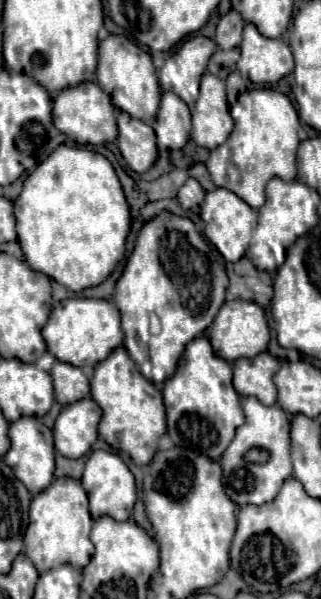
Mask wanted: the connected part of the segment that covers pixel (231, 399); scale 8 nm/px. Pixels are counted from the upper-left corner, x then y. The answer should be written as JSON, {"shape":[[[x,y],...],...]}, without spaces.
{"shape":[[[198,336],[184,350],[178,370],[164,382],[164,404],[168,416],[168,434],[176,446],[200,452],[218,460],[234,438],[234,432],[244,424],[240,396],[232,388],[232,366],[220,360],[206,336]]]}

